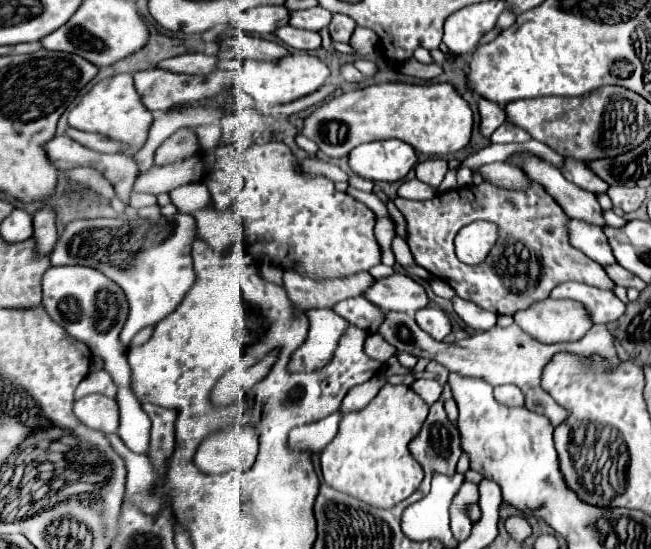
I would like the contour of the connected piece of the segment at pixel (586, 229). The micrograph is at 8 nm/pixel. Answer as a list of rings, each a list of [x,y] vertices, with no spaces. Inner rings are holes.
[[[571,220],[569,222],[569,236],[571,236],[571,244],[575,248],[579,248],[581,252],[585,252],[597,264],[601,264],[601,266],[615,264],[613,250],[611,250],[607,236],[603,234],[601,228],[593,228],[589,224],[581,224],[577,220]]]

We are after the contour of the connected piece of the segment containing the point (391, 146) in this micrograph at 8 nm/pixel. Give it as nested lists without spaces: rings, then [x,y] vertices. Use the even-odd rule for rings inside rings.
[[[401,140],[367,142],[349,152],[349,168],[367,180],[397,182],[415,166],[417,154]]]

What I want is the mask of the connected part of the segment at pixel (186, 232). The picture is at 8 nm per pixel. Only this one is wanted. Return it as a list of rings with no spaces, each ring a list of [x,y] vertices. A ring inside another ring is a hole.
[[[175,214],[157,222],[123,218],[73,220],[65,226],[49,258],[53,266],[79,264],[101,270],[125,290],[129,300],[129,318],[119,340],[123,346],[129,346],[141,328],[155,326],[159,320],[171,314],[193,286],[195,272],[189,254],[195,238],[197,220],[191,214]]]

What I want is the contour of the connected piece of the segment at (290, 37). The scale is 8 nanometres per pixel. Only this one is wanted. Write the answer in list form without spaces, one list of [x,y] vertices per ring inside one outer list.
[[[281,26],[275,30],[275,36],[289,48],[295,50],[315,50],[321,46],[321,36],[311,30],[299,30],[293,26]]]

